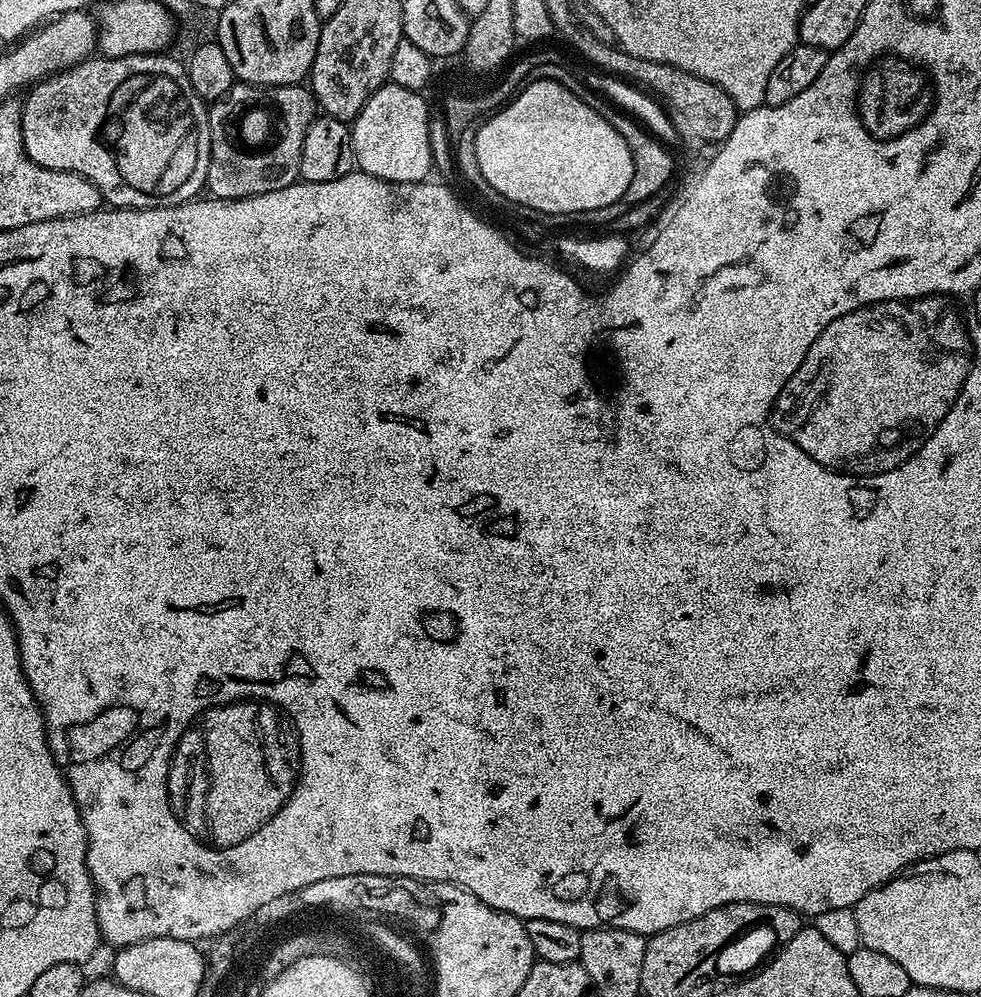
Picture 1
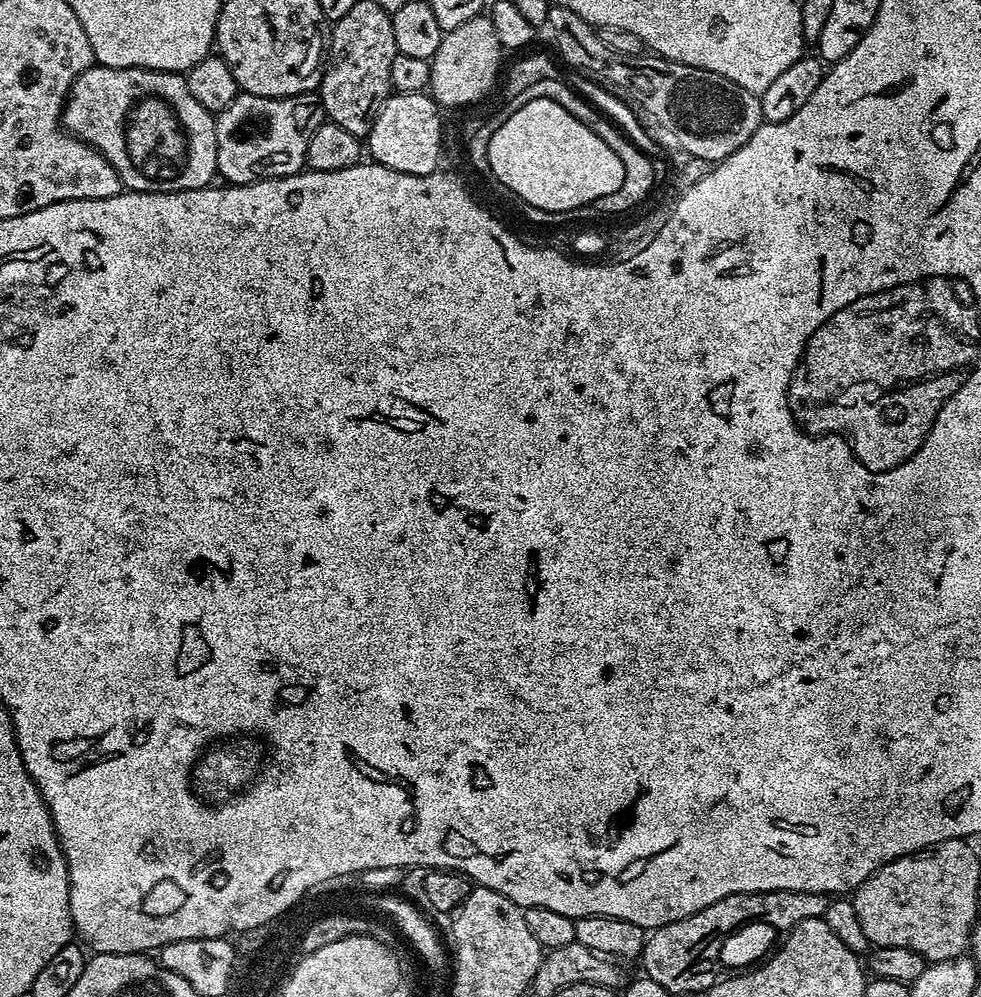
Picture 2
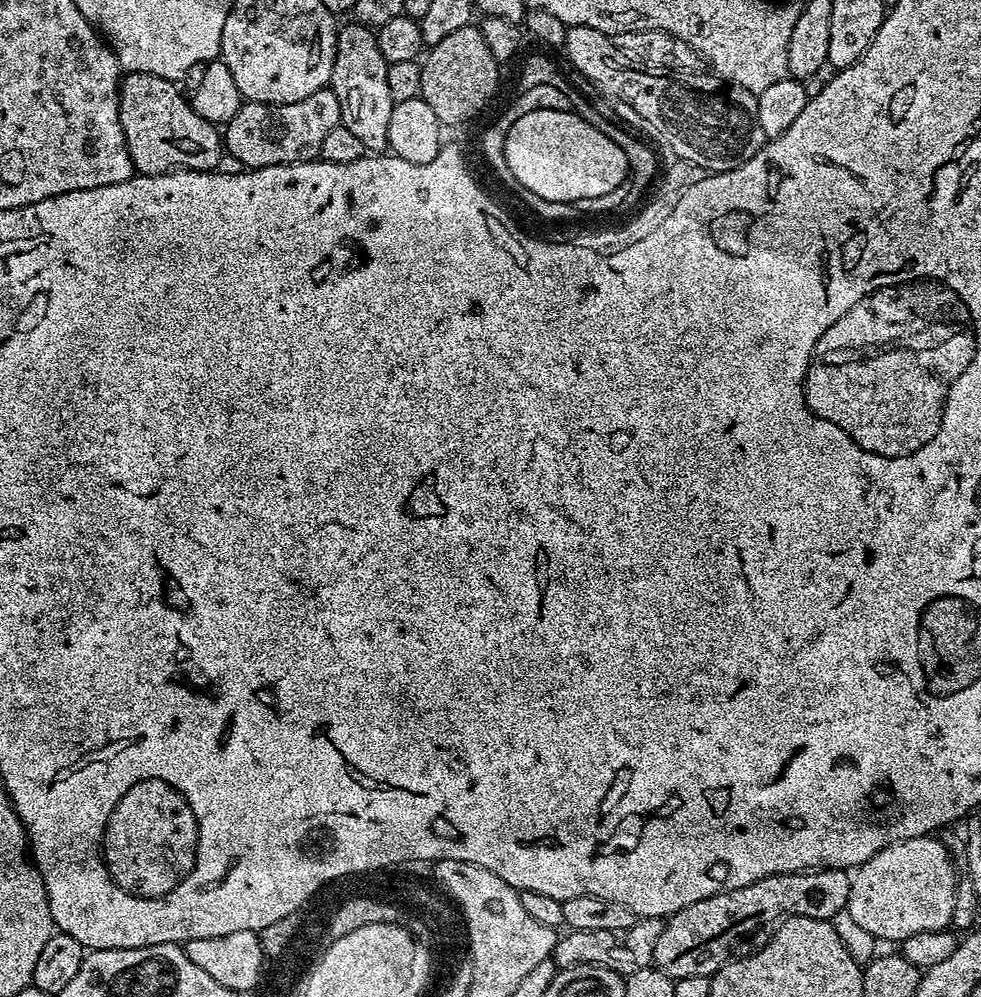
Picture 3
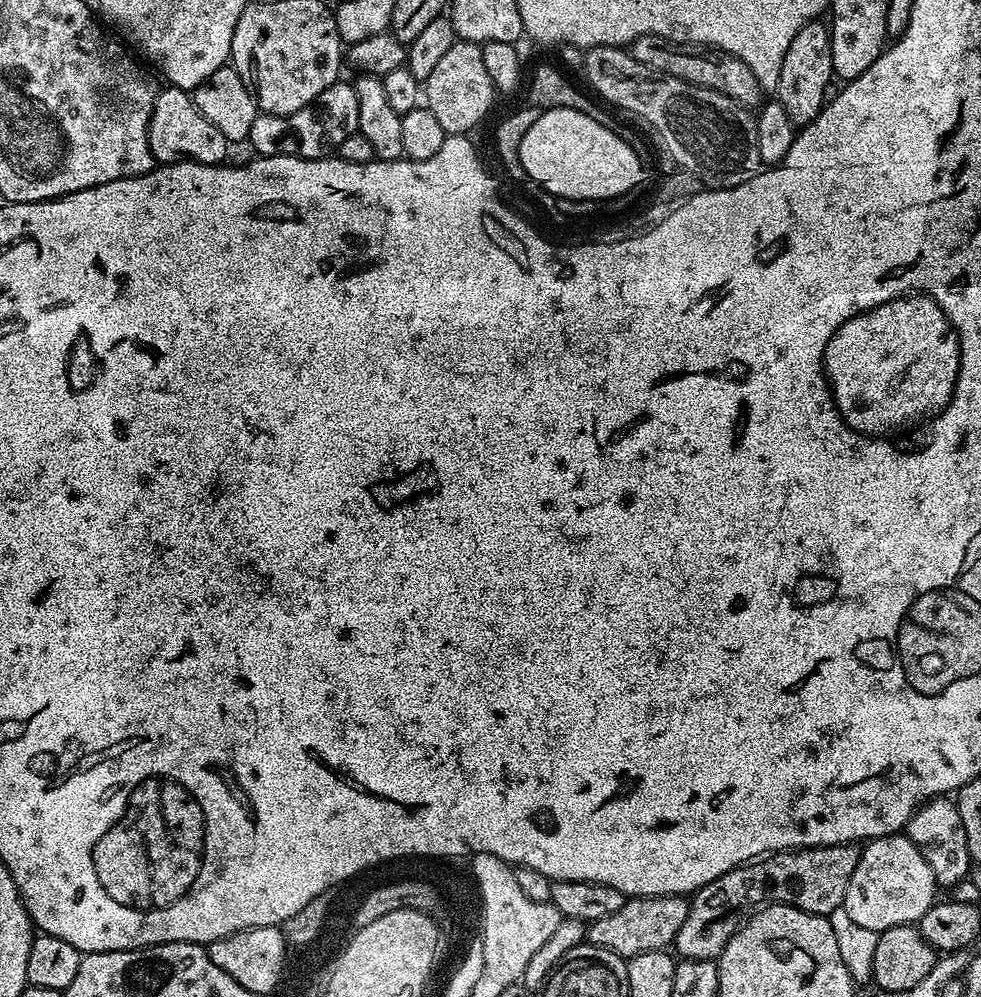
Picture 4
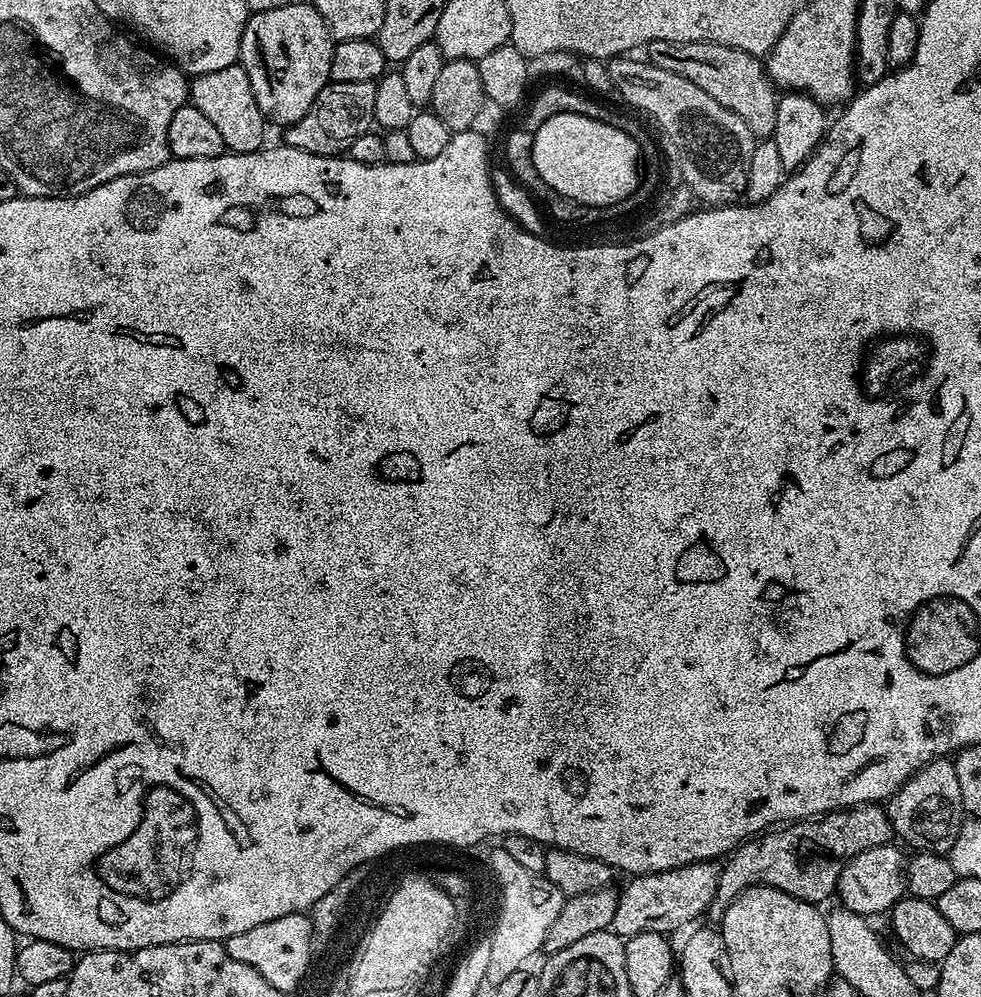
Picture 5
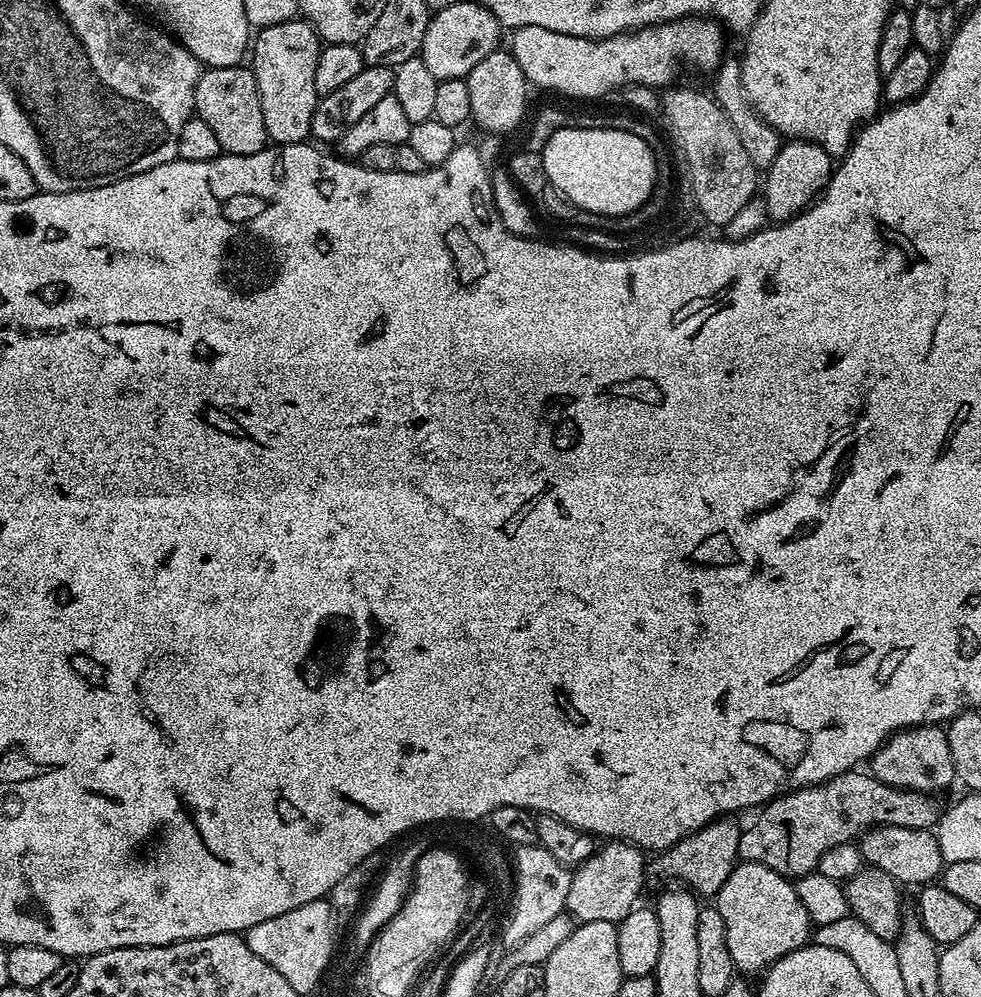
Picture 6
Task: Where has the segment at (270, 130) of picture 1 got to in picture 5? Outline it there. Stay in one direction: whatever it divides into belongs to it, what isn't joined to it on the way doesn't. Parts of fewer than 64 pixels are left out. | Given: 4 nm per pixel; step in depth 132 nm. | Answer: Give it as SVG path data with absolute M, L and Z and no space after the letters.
M373 81L330 82L318 94L314 106L310 106L305 116L283 129L283 143L287 147L310 154L339 157L347 153L354 138L358 138L373 127L376 119L375 101L376 84Z

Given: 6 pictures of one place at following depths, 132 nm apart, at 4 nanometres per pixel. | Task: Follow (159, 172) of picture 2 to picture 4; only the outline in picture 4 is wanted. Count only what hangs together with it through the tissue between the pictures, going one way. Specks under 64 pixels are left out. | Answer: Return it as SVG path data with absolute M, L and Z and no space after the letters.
M164 86L156 93L154 110L148 123L148 141L153 161L161 165L179 164L219 164L223 165L228 156L230 142L213 124L206 122L194 106L191 95L183 88Z

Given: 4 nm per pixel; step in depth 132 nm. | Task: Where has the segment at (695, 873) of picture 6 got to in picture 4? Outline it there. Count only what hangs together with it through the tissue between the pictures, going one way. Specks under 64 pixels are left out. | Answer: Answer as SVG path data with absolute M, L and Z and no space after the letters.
M633 896L625 899L622 910L591 921L586 928L586 940L625 958L647 952L663 952L675 943L688 913L689 901L685 897Z

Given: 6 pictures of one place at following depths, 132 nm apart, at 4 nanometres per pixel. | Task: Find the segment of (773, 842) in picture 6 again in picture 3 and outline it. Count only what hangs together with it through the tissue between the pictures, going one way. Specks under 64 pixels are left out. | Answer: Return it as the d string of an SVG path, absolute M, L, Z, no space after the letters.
M818 868L774 874L758 882L750 882L750 886L719 892L678 910L664 920L662 934L658 934L658 946L654 946L652 964L674 981L699 976L711 978L726 963L728 943L738 939L747 928L768 924L775 916L831 920L847 909L851 885L851 875L845 869Z

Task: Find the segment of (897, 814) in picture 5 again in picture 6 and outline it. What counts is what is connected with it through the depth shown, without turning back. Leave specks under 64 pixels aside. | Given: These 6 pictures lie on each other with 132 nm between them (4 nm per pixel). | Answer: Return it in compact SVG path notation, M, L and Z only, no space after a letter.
M919 724L917 728L904 728L892 733L872 755L870 772L892 788L903 788L905 792L937 794L956 780L947 731L939 724Z

